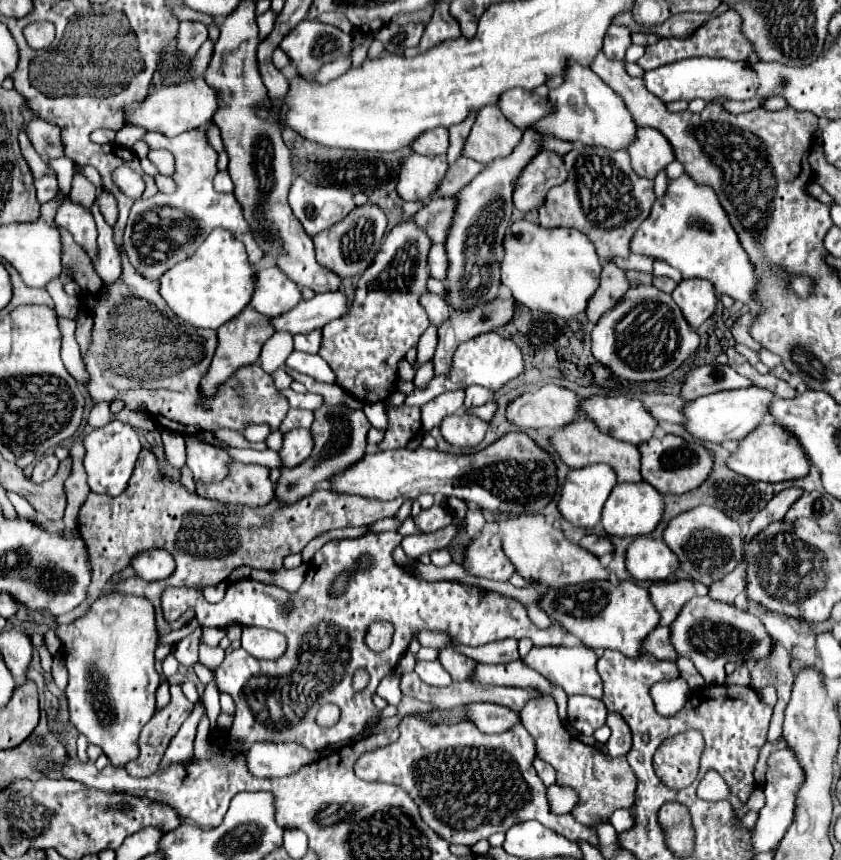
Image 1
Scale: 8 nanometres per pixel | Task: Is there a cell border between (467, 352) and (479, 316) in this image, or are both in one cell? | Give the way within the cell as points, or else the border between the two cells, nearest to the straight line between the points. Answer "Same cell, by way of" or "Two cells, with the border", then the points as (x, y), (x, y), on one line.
Two cells, with the border (435, 374), (441, 375), (450, 372), (454, 353), (462, 343), (487, 332), (497, 332)

